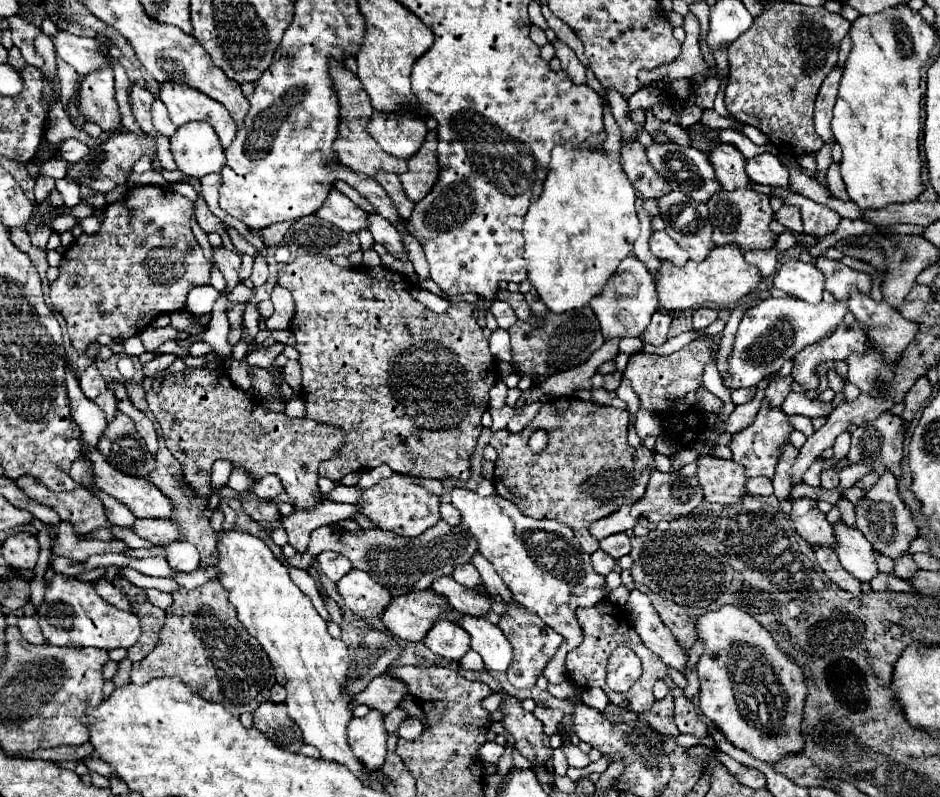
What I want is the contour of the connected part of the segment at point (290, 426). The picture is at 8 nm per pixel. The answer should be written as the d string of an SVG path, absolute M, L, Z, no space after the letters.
M223 366L219 368L185 368L183 372L177 372L173 376L167 376L161 384L159 392L149 390L147 392L147 404L149 410L155 414L165 444L173 452L173 456L181 462L183 474L187 484L195 490L195 494L207 502L211 498L211 466L215 460L229 460L233 468L245 468L247 474L253 480L259 480L261 476L275 474L281 478L287 494L295 500L295 508L313 508L317 504L315 494L317 488L317 468L323 460L331 460L337 454L339 444L343 442L343 432L333 426L321 426L315 420L301 418L293 420L287 418L281 412L269 412L261 406L259 398L249 396L245 390L237 388Z

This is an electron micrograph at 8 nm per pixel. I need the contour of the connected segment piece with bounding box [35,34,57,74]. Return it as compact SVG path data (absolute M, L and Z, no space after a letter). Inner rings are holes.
M39 34L37 40L35 40L35 48L45 58L45 72L57 74L57 68L55 68L55 46L51 44L51 38L47 38L45 34Z

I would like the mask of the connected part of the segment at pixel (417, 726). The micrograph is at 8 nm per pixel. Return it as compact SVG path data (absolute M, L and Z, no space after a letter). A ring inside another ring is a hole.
M405 718L399 724L399 736L407 738L407 740L415 740L415 736L419 736L421 730L423 730L423 724L417 718Z

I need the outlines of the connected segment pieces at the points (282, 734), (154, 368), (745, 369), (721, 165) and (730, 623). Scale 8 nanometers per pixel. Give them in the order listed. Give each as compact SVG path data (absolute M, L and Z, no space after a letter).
M263 702L255 710L255 728L263 732L263 736L267 736L275 746L289 752L299 752L303 746L299 726L287 716L285 704Z
M160 354L155 357L150 362L146 363L145 368L143 368L145 378L151 376L151 374L155 374L157 371L167 369L176 359L177 356L175 354Z
M793 298L761 300L755 308L745 312L739 324L733 352L729 356L727 378L721 378L723 386L727 390L755 386L761 378L777 372L785 360L799 354L805 346L819 342L829 330L839 326L845 312L847 312L845 302L831 302L831 304L821 302L813 306L805 300L793 300Z
M721 144L717 146L711 154L709 160L715 168L717 180L721 182L721 186L731 192L735 188L749 188L751 180L745 172L745 158L743 154L731 146L731 144Z
M723 606L717 612L707 612L705 616L695 618L695 624L699 630L699 640L703 642L703 654L697 664L701 680L701 712L723 730L735 748L761 762L775 764L781 760L781 756L801 754L805 750L801 722L803 704L807 698L807 682L803 680L803 670L795 664L795 660L781 652L777 642L757 620L735 606Z

